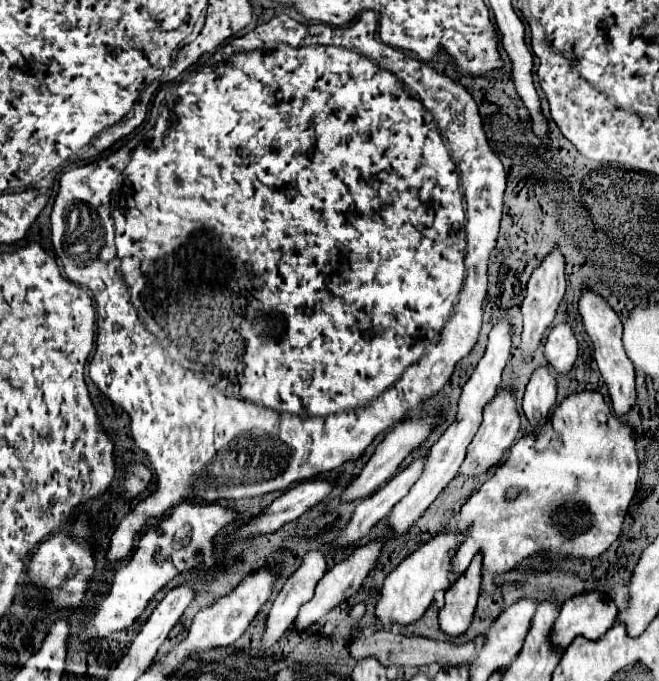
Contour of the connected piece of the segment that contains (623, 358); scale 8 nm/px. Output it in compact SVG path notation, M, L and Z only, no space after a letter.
M585 290L581 300L579 300L579 312L581 312L581 318L583 318L585 330L587 330L589 338L595 344L595 362L597 362L599 372L601 372L605 384L607 384L613 412L615 412L615 416L625 416L635 406L637 390L635 390L635 370L633 370L633 364L631 364L631 360L627 358L627 354L623 350L621 320L619 320L619 316L611 310L611 306L599 294L589 292L589 290Z

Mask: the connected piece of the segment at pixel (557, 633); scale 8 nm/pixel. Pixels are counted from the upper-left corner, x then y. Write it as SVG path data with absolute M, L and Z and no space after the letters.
M597 592L573 596L561 606L559 618L555 620L549 642L557 650L565 650L577 636L587 640L601 638L617 618L617 606L607 602Z

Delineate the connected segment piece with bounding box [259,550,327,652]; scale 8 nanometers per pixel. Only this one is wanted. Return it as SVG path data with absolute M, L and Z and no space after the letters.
M309 552L303 558L301 568L285 582L283 590L279 592L269 616L267 616L267 628L261 636L261 652L269 652L273 644L279 642L279 638L291 628L291 624L297 618L299 608L313 598L313 590L321 576L325 574L325 556L323 552Z

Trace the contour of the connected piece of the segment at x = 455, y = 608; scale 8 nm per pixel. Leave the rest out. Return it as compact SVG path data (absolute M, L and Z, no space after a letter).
M475 556L471 568L457 578L445 594L445 608L439 612L439 628L449 636L467 632L479 598L481 584L481 556Z

